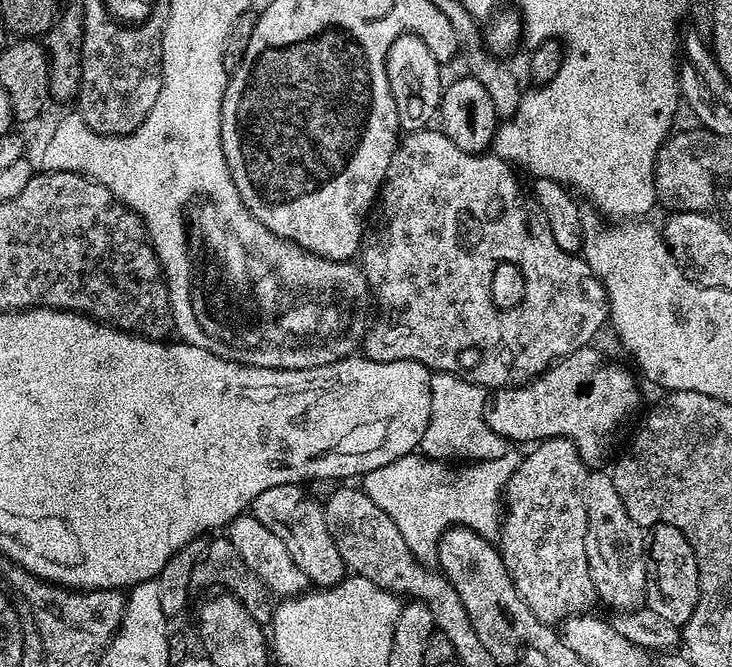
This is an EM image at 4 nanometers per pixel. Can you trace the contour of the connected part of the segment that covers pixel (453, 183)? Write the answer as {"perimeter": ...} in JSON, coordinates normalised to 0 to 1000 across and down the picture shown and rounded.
{"perimeter":[[[582,190],[575,198],[559,198],[542,214],[541,228],[530,250],[530,267],[522,283],[525,324],[515,327],[514,343],[510,348],[507,343],[495,361],[495,406],[503,418],[507,442],[511,450],[514,444],[514,456],[519,460],[519,475],[511,480],[505,496],[497,505],[496,532],[516,543],[577,543],[583,552],[589,552],[592,559],[620,558],[648,576],[654,576],[663,585],[687,585],[725,573],[742,558],[747,558],[760,541],[769,540],[792,522],[805,520],[813,511],[809,508],[818,501],[820,490],[829,487],[833,480],[831,441],[825,426],[798,391],[796,382],[775,378],[768,375],[768,369],[762,369],[749,328],[738,316],[731,298],[723,289],[721,294],[716,289],[716,282],[705,265],[706,253],[698,244],[673,231],[631,225],[620,219],[620,213],[615,213],[605,195],[590,196],[589,190]]]}

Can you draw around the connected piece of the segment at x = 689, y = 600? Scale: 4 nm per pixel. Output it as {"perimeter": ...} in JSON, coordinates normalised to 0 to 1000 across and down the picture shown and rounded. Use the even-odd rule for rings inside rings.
{"perimeter":[[[898,786],[888,798],[888,846],[893,853],[893,882],[902,886],[902,900],[892,898],[889,912],[904,927],[914,928],[926,939],[939,936],[956,901],[956,850],[951,835],[951,820],[940,811],[940,804],[926,789]]]}

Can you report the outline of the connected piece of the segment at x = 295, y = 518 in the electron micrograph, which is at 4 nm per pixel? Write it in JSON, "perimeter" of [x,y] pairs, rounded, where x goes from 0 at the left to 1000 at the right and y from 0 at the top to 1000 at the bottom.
{"perimeter":[[[387,726],[369,729],[369,735],[358,735],[343,759],[343,772],[363,789],[363,795],[374,795],[374,801],[387,804],[393,816],[399,835],[421,864],[428,877],[451,882],[464,874],[473,864],[473,847],[462,819],[459,805],[448,790],[448,775],[436,754],[430,756],[415,739],[408,726]]]}

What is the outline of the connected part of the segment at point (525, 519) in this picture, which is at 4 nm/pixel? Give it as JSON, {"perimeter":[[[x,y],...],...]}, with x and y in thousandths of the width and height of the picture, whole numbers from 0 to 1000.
{"perimeter":[[[760,654],[754,660],[740,660],[731,667],[732,672],[720,685],[712,688],[708,705],[702,708],[694,730],[691,733],[691,769],[686,777],[686,805],[689,804],[689,816],[686,814],[686,826],[689,841],[694,846],[694,855],[699,861],[699,871],[705,876],[705,883],[713,891],[713,897],[724,909],[724,915],[730,915],[730,921],[736,930],[755,939],[764,937],[779,924],[796,924],[807,919],[813,906],[817,906],[817,870],[809,865],[809,846],[803,841],[803,828],[806,834],[806,799],[803,795],[803,715],[806,712],[805,697],[799,696],[791,672],[783,660],[775,654]]]}

